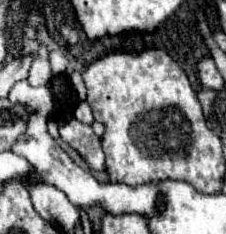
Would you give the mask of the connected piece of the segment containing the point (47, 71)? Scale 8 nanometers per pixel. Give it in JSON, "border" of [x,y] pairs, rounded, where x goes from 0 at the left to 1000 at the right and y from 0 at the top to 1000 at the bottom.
{"border":[[[199,239],[199,248],[173,248],[173,256],[155,248],[146,274],[137,274],[119,350],[128,350],[137,368],[199,368],[199,359],[217,359],[226,325],[235,325],[235,308],[226,308],[226,282],[217,282],[208,239]]]}

